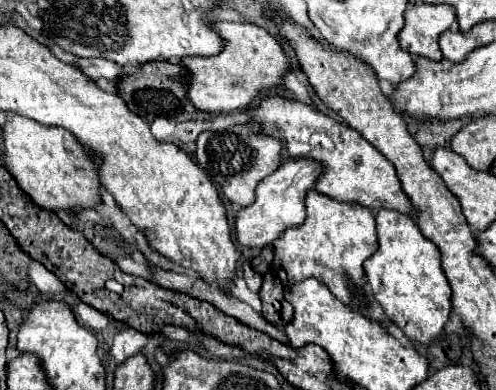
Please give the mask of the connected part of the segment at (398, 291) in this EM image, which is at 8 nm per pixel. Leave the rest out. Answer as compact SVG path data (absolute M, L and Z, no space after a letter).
M380 209L376 213L376 229L378 229L378 249L364 263L364 273L372 297L384 307L384 313L404 331L406 337L424 345L434 343L436 337L442 333L444 323L448 321L450 315L450 285L440 267L438 247L420 233L416 221L410 215L398 211Z

